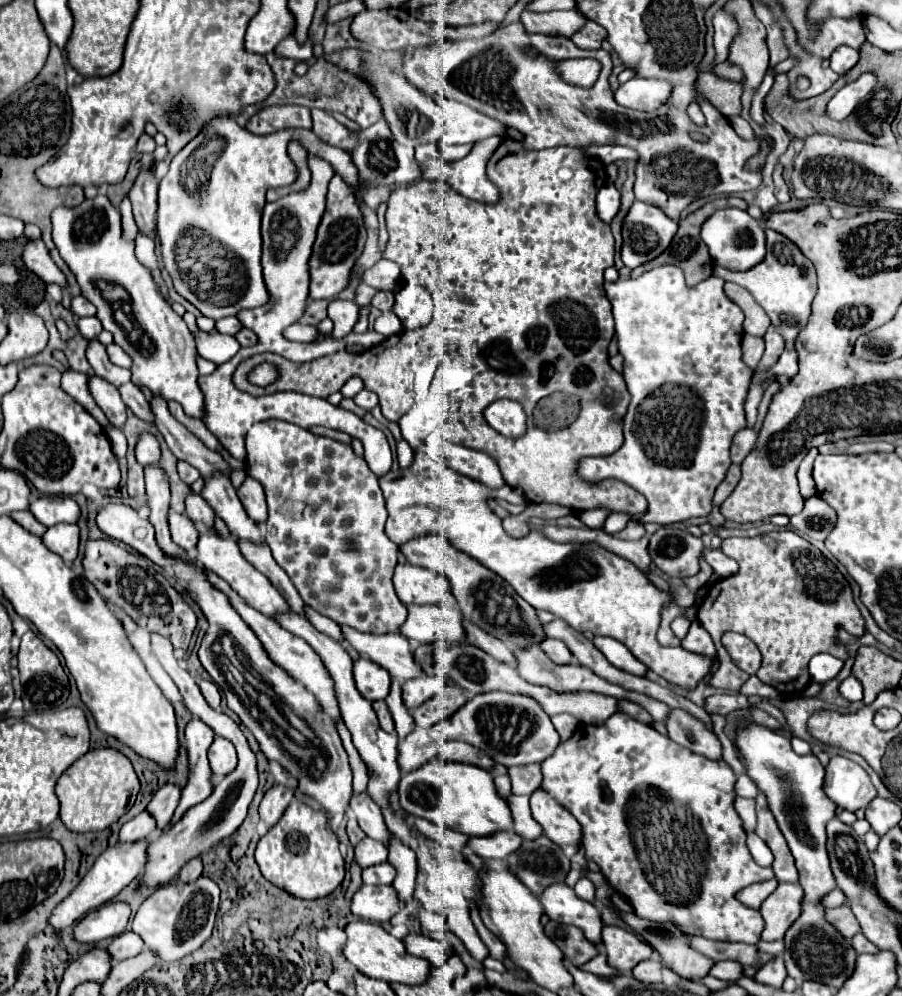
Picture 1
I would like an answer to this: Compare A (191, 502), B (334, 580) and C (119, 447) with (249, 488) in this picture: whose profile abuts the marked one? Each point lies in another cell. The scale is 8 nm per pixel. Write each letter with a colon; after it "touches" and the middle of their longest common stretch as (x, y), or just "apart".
A: apart
B: touches (264, 494)
C: apart

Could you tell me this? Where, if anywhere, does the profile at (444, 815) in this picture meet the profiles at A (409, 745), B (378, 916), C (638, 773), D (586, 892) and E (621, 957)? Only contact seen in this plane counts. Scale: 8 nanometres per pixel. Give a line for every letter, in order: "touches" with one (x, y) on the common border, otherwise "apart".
A: touches (419, 766)
B: apart
C: apart
D: apart
E: apart

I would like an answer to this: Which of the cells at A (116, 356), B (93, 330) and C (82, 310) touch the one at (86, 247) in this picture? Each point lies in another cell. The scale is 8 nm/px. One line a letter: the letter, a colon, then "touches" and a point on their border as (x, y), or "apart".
A: touches (124, 352)
B: touches (100, 322)
C: touches (90, 302)

